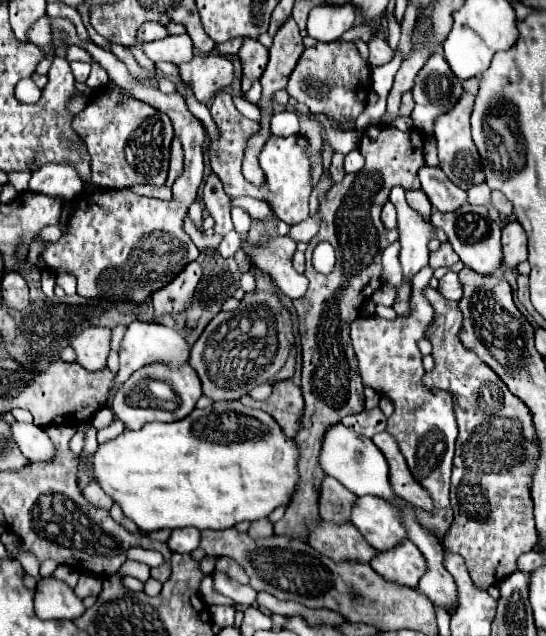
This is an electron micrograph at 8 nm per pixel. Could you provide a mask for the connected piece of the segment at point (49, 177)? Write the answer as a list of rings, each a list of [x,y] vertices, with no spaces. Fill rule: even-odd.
[[[45,165],[37,173],[33,173],[29,187],[31,191],[71,201],[77,193],[83,191],[83,181],[71,165]]]

